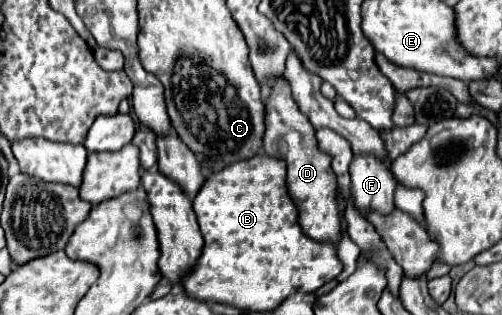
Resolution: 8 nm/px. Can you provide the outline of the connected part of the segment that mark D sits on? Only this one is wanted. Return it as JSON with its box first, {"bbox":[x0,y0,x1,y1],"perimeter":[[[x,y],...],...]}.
{"bbox":[263,81,339,241],"perimeter":[[[279,81],[271,91],[271,101],[267,101],[267,115],[265,115],[265,137],[263,149],[267,155],[283,159],[287,163],[287,187],[293,201],[299,207],[299,223],[303,233],[317,241],[339,241],[339,211],[335,203],[337,191],[337,175],[331,173],[331,157],[321,153],[315,139],[315,129],[307,121],[291,97],[289,85]]]}

